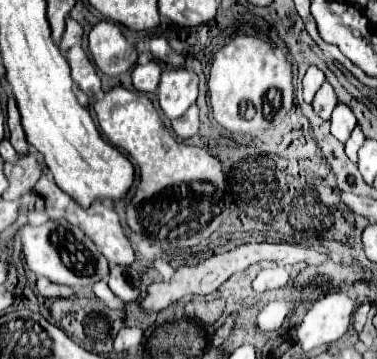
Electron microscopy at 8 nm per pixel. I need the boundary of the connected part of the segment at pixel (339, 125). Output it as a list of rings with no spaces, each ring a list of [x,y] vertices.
[[[337,103],[335,111],[333,111],[333,115],[331,115],[331,133],[333,133],[341,143],[345,143],[345,141],[349,139],[351,131],[353,131],[355,123],[357,123],[357,119],[355,119],[351,107],[349,107],[347,103]]]

